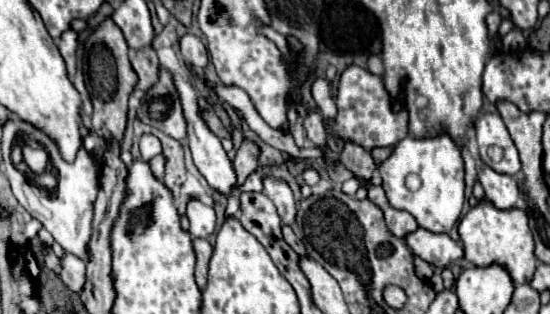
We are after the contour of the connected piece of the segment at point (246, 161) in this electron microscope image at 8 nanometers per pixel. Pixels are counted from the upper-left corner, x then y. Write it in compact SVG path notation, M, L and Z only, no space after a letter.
M244 139L242 147L238 149L236 159L234 159L234 171L236 171L238 187L246 181L246 177L250 173L256 171L256 167L258 167L258 155L260 155L260 147L254 141Z

